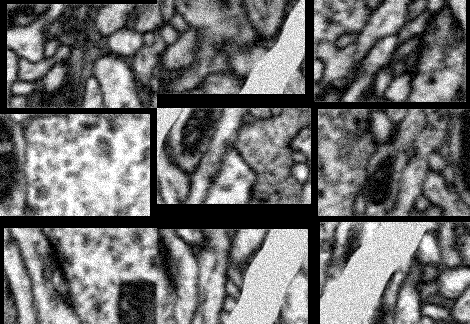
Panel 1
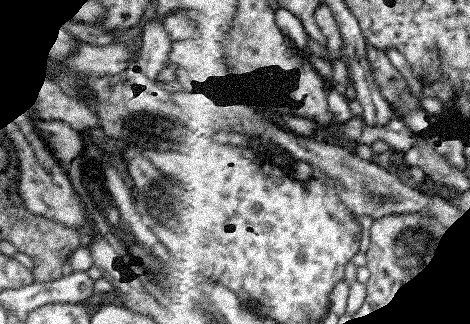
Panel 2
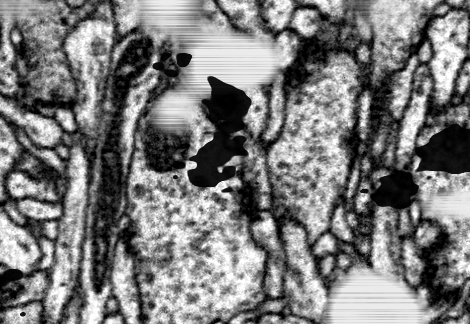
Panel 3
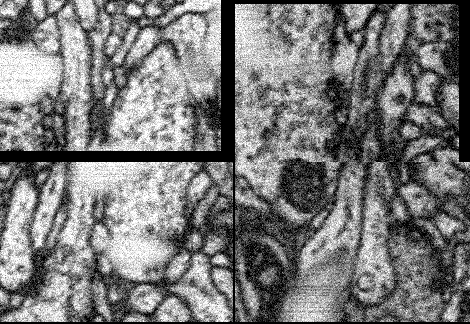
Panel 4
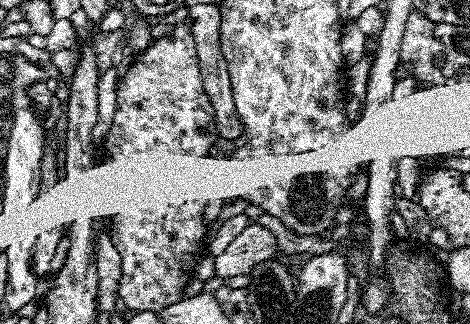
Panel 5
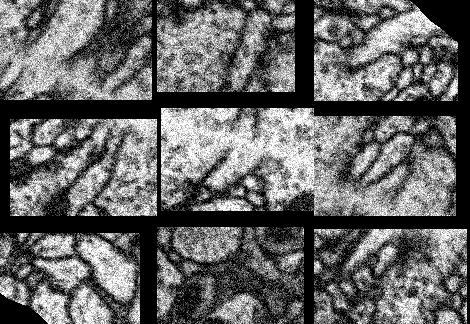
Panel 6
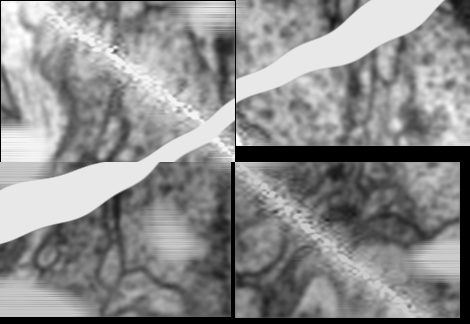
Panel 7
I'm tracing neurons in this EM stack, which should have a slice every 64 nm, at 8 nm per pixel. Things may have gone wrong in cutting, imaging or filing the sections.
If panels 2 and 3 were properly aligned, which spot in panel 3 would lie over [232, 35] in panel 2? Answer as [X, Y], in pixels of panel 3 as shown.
[318, 79]

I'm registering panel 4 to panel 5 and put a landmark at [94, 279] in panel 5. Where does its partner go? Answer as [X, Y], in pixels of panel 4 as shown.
[86, 255]

